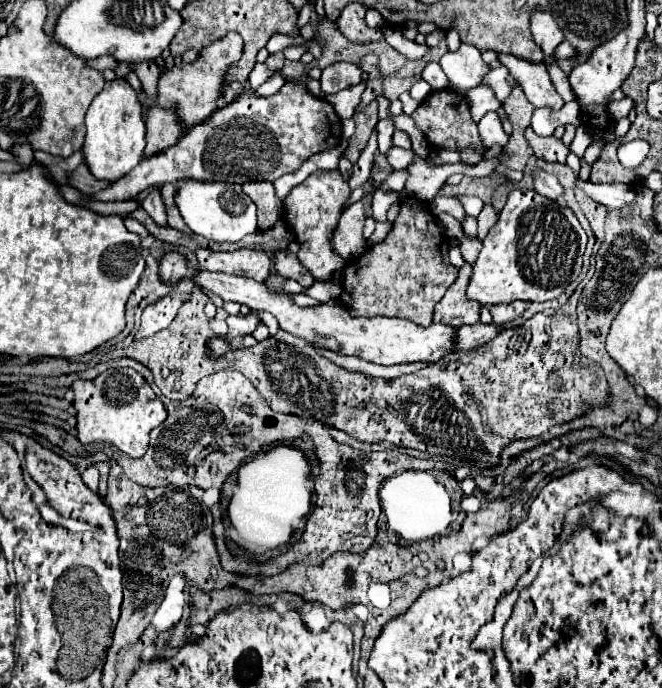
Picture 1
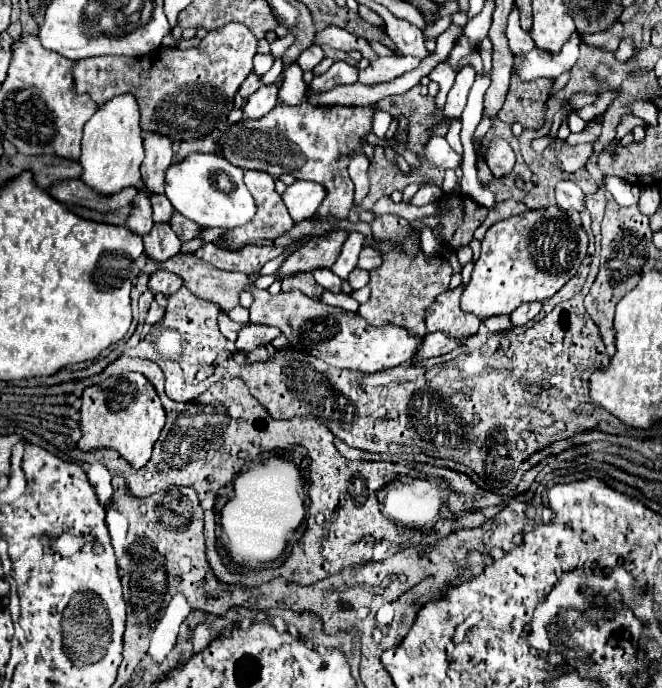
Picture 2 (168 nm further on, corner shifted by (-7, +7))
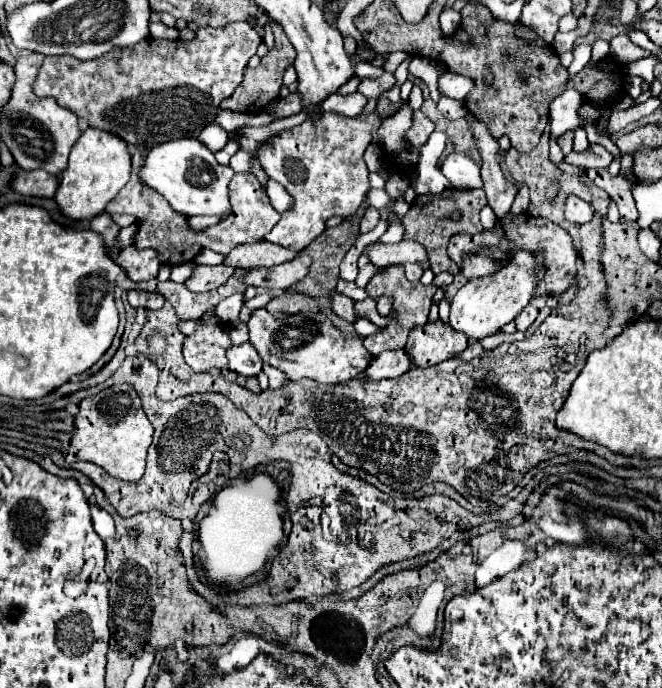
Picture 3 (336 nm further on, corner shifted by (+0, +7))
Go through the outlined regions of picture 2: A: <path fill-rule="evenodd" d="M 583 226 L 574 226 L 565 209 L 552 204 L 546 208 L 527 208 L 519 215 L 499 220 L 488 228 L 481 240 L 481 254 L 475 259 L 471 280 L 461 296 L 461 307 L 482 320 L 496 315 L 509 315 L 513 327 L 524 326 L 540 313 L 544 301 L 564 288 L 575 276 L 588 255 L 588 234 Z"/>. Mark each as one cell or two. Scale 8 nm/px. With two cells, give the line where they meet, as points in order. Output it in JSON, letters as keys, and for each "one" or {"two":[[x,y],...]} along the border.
{"A":{"two":[[542,303],[537,300],[525,301],[508,314]]}}

